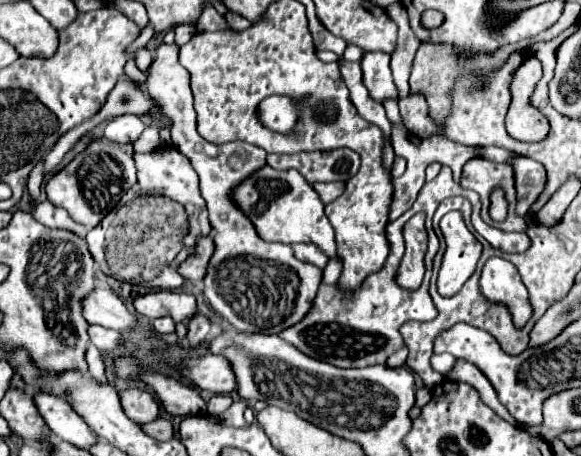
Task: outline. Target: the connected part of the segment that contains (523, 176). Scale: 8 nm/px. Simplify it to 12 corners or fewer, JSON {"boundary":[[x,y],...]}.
{"boundary":[[529,157],[515,165],[517,213],[527,215],[545,189],[545,167]]}

